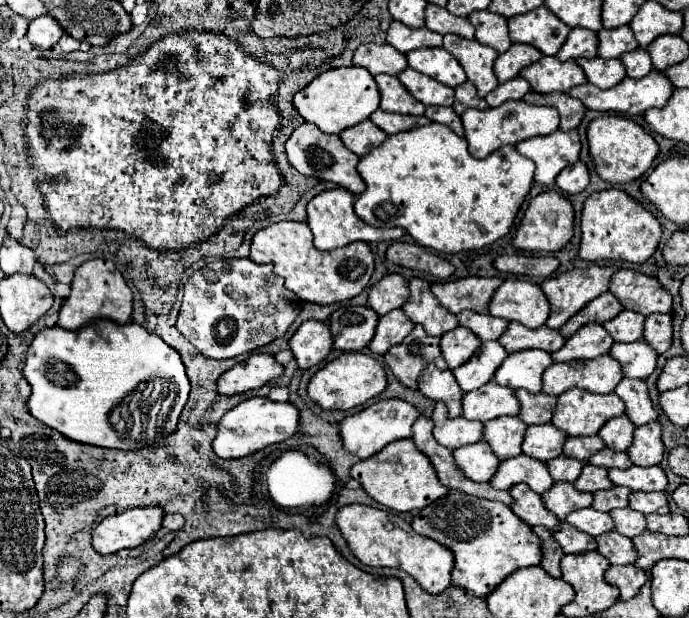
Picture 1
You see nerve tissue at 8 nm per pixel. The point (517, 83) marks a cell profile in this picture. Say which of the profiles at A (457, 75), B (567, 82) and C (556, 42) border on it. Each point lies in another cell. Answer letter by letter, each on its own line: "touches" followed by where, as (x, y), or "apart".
A: apart
B: touches (526, 80)
C: apart

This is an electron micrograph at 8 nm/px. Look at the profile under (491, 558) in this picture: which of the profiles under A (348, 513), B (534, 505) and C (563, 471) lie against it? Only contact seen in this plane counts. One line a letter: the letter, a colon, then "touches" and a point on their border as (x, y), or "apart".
A: touches (439, 543)
B: touches (519, 517)
C: apart

